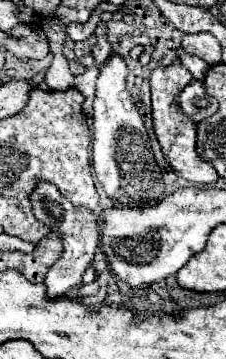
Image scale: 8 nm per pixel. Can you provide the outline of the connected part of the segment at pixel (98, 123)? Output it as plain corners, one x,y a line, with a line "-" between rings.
111,55
101,67
97,79
97,95
93,101
93,169
97,181
103,185
107,197
117,205
131,209
145,209
149,203
157,203
165,197
165,183
161,167
155,163
151,149
139,153
137,143
141,145
143,135
147,133
141,115
137,113
131,93
125,87
127,67
121,55

